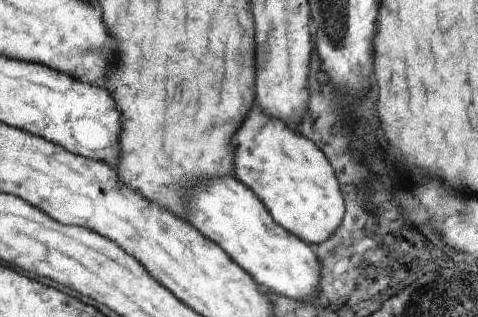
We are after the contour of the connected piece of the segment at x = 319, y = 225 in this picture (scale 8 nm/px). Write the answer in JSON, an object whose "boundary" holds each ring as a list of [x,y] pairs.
{"boundary":[[[254,108],[250,110],[250,122],[246,122],[246,126],[242,126],[242,134],[238,134],[238,150],[234,150],[234,154],[238,154],[234,178],[248,186],[265,203],[272,217],[290,234],[297,235],[312,248],[330,240],[344,219],[344,202],[330,162],[311,140],[292,132],[292,128],[282,119]]]}

